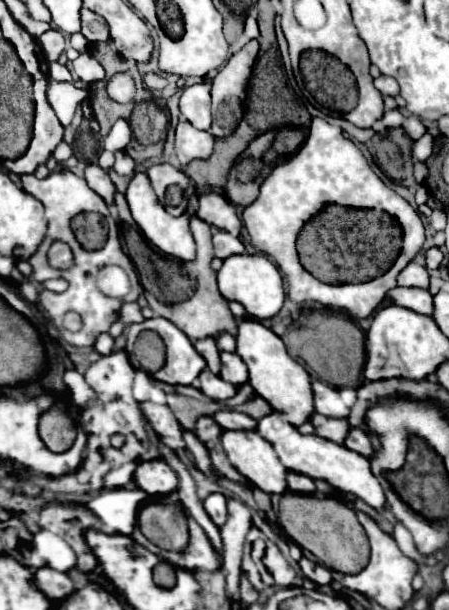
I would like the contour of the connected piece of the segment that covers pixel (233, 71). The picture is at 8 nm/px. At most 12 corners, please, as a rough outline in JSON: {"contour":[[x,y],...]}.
{"contour":[[259,43],[227,61],[211,87],[213,113],[229,97],[245,99]]}

